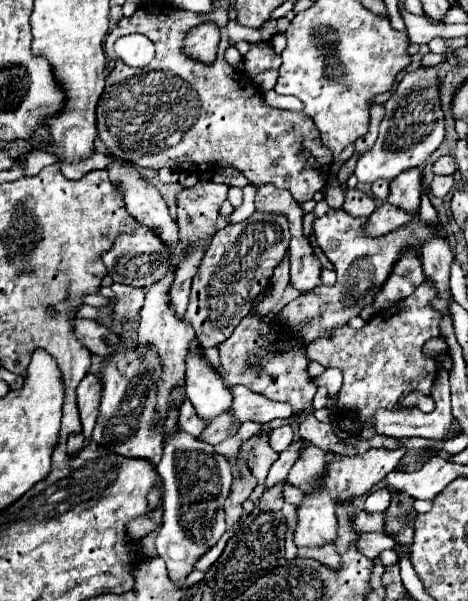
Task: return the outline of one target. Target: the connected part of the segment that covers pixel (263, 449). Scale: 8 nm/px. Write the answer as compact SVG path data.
M261 428L255 436L245 440L239 448L239 454L247 454L247 466L251 466L251 474L257 479L258 485L249 496L249 499L257 505L264 493L267 472L275 458L279 458L279 454L269 446L269 430Z

